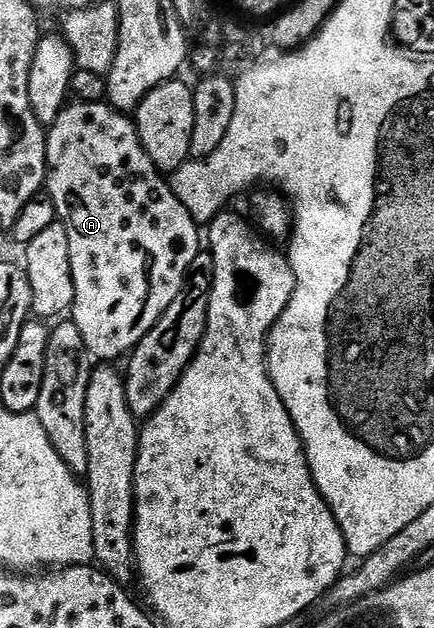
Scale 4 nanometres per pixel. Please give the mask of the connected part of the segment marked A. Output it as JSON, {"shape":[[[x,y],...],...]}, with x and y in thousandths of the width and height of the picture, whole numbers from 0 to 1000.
{"shape":[[[247,161],[230,162],[175,162],[150,167],[138,183],[124,191],[124,197],[106,207],[106,255],[111,256],[111,275],[106,279],[106,309],[129,334],[134,352],[152,363],[152,382],[157,384],[157,412],[161,414],[161,433],[171,446],[171,478],[161,495],[161,510],[180,522],[180,529],[194,543],[194,557],[212,562],[221,573],[258,573],[293,565],[316,548],[355,522],[362,510],[378,502],[382,490],[417,462],[424,460],[424,446],[433,441],[452,416],[452,406],[465,398],[463,361],[438,344],[433,333],[406,317],[394,295],[373,285],[371,272],[346,255],[346,248],[332,239],[323,226],[323,215],[313,212],[313,196],[293,180],[265,175]]]}

